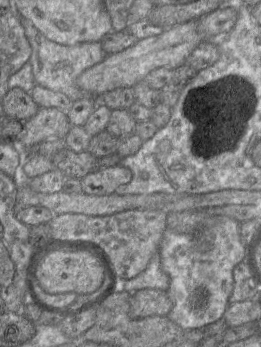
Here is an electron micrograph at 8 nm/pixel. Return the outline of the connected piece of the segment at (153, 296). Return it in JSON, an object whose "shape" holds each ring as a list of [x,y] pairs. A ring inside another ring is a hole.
{"shape":[[[146,288],[131,293],[129,316],[132,319],[167,316],[171,309],[172,301],[167,291]]]}

